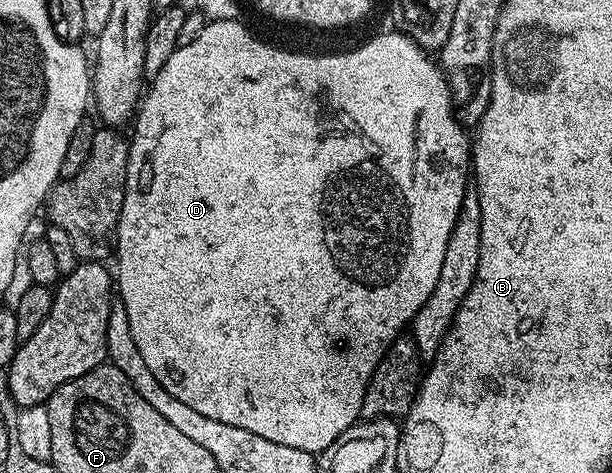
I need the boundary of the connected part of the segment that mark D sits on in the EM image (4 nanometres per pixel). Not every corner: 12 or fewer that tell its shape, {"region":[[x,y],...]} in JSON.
{"region":[[206,21],[129,138],[155,380],[319,456],[471,134],[403,33]]}

